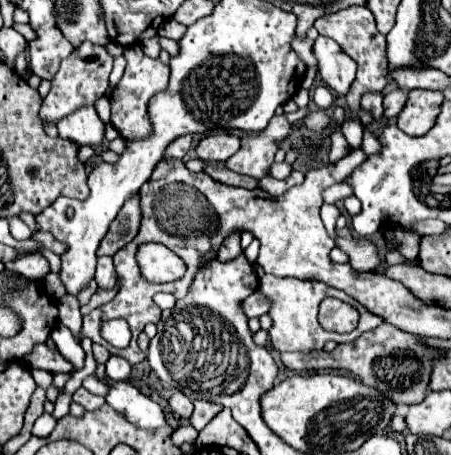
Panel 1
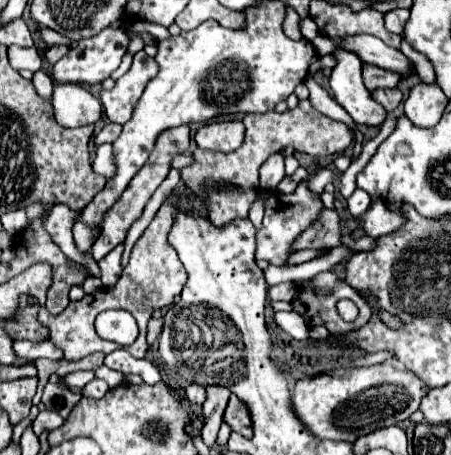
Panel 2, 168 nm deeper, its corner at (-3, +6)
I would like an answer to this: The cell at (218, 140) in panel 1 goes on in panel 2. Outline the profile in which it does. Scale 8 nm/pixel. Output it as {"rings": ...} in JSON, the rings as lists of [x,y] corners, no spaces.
{"rings":[[[213,122],[197,130],[195,142],[199,148],[217,152],[235,152],[243,142],[243,122]]]}

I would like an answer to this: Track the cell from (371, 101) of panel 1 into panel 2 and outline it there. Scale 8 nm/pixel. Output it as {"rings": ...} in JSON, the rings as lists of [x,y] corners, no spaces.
{"rings":[[[365,64],[365,66],[363,66],[363,82],[365,82],[367,90],[373,92],[373,90],[377,90],[377,88],[395,88],[397,82],[399,82],[399,76],[393,74],[393,72],[381,70],[381,68],[377,68],[377,66]]]}

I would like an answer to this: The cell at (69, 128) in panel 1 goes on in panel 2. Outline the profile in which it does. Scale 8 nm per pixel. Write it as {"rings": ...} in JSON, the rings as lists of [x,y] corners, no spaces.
{"rings":[[[55,86],[51,104],[55,120],[63,128],[95,124],[103,114],[101,102],[83,86]]]}

